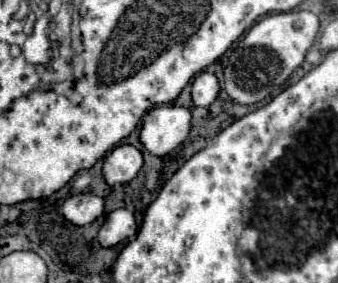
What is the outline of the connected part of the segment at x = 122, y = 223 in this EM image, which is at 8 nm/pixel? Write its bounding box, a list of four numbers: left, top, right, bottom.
[99,209,137,247]

